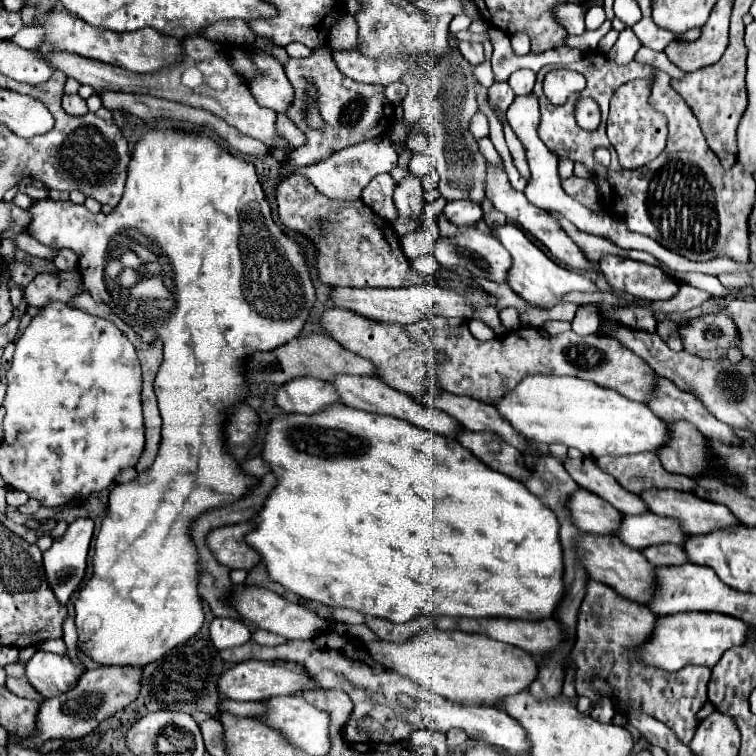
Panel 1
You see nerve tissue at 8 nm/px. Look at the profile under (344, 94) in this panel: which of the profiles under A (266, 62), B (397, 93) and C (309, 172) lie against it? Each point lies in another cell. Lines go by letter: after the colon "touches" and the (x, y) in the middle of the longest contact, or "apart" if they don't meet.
A: touches (292, 87)
B: touches (386, 98)
C: touches (337, 150)

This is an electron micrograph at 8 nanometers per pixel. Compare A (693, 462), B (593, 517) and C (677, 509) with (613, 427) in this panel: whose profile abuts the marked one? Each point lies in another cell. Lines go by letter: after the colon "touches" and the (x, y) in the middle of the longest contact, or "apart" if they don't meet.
A: touches (668, 438)
B: apart
C: apart

